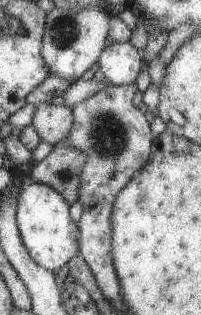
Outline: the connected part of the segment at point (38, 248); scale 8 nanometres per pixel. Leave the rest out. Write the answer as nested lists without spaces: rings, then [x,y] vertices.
[[[26,183],[18,195],[16,226],[22,246],[38,267],[52,273],[70,262],[80,250],[76,223],[69,215],[69,203],[60,192],[40,183]]]

